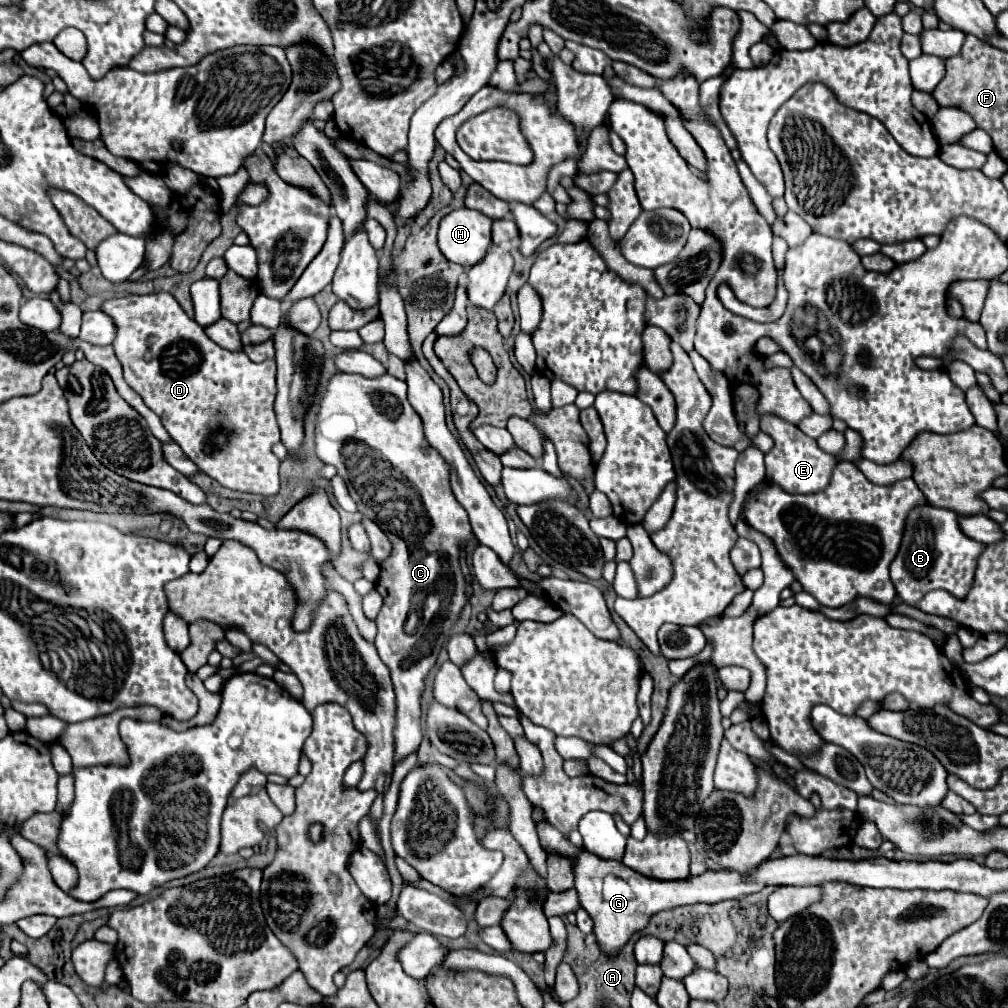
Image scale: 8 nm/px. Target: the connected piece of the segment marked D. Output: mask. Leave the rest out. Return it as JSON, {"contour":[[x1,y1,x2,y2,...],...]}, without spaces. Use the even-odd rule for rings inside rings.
{"contour":[[164,291,108,299,102,303,100,311,112,317,116,325,112,347,122,363,126,383,162,419,168,435,182,447,196,467,226,489,254,495,276,495,280,489,280,461,272,453,272,445,280,441,280,429,274,413,276,361,266,359,262,363,254,363,244,351,222,349,208,339,204,329,184,313,170,293]]}

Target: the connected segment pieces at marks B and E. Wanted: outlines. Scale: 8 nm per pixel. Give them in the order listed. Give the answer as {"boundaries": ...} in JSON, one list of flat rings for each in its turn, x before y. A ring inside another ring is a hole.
{"boundaries":[[[928,503,918,505,906,517,900,551,890,565,890,579,896,595,908,605,916,605,916,601,932,589,946,589,957,598,964,598,974,581,974,567,980,549,984,549,982,543,970,541,960,531,956,513]],[[762,415,760,417,760,431,774,439,774,447,766,453,766,479,780,485,788,493,816,493,828,487,832,477,832,469,836,467,834,455,824,453,814,439,804,435,794,423,784,421,776,415]]]}

